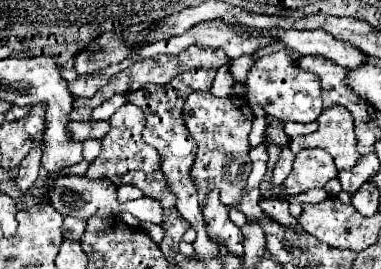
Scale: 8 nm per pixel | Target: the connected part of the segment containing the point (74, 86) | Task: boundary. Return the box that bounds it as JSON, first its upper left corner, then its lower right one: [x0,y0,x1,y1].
[62,67,104,97]

